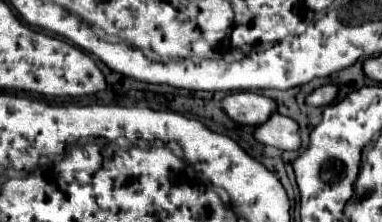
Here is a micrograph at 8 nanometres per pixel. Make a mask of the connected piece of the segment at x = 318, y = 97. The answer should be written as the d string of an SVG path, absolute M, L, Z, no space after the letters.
M323 85L323 87L315 89L311 95L307 95L305 105L309 105L309 107L325 107L335 99L335 95L337 95L335 85Z

